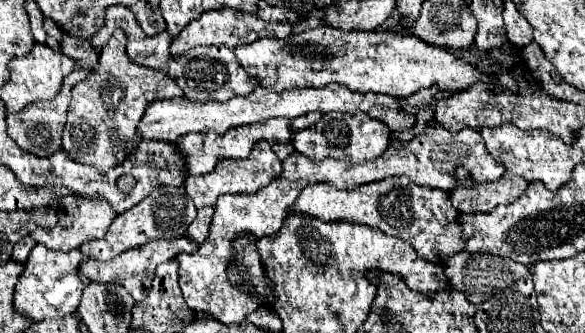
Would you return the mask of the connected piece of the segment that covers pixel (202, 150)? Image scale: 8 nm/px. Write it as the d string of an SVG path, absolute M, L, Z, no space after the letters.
M274 119L274 121L264 121L262 125L240 125L238 129L228 129L224 135L216 135L212 131L188 133L186 137L180 137L174 143L174 147L186 163L184 177L194 177L194 175L210 173L220 159L244 159L244 157L248 157L254 141L268 141L270 145L274 145L274 143L288 143L290 139L292 139L290 121Z

